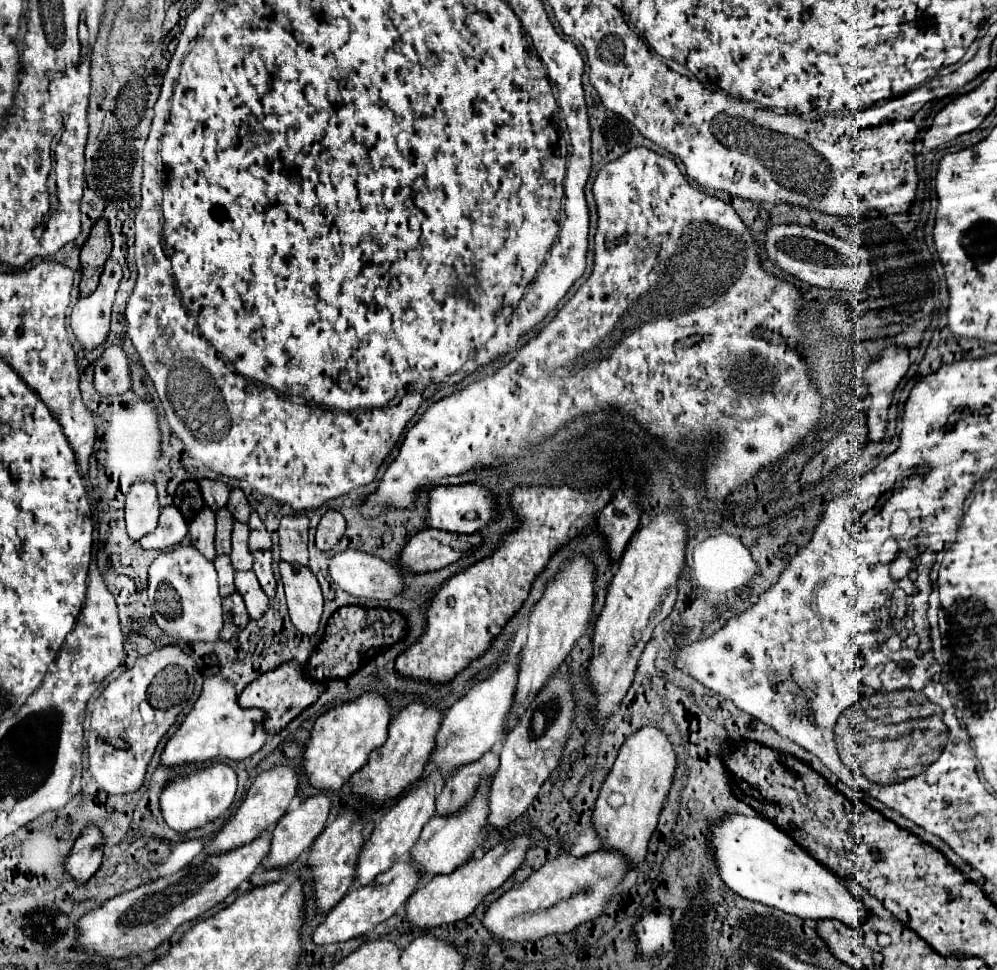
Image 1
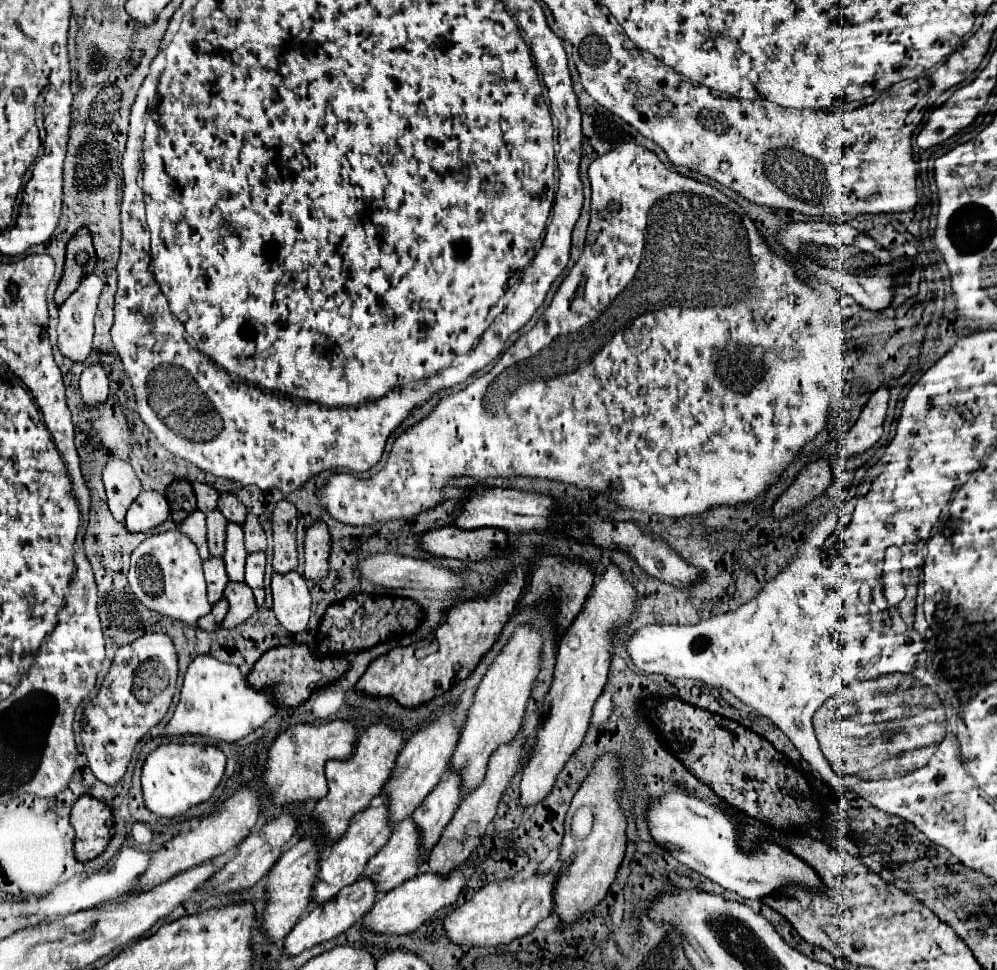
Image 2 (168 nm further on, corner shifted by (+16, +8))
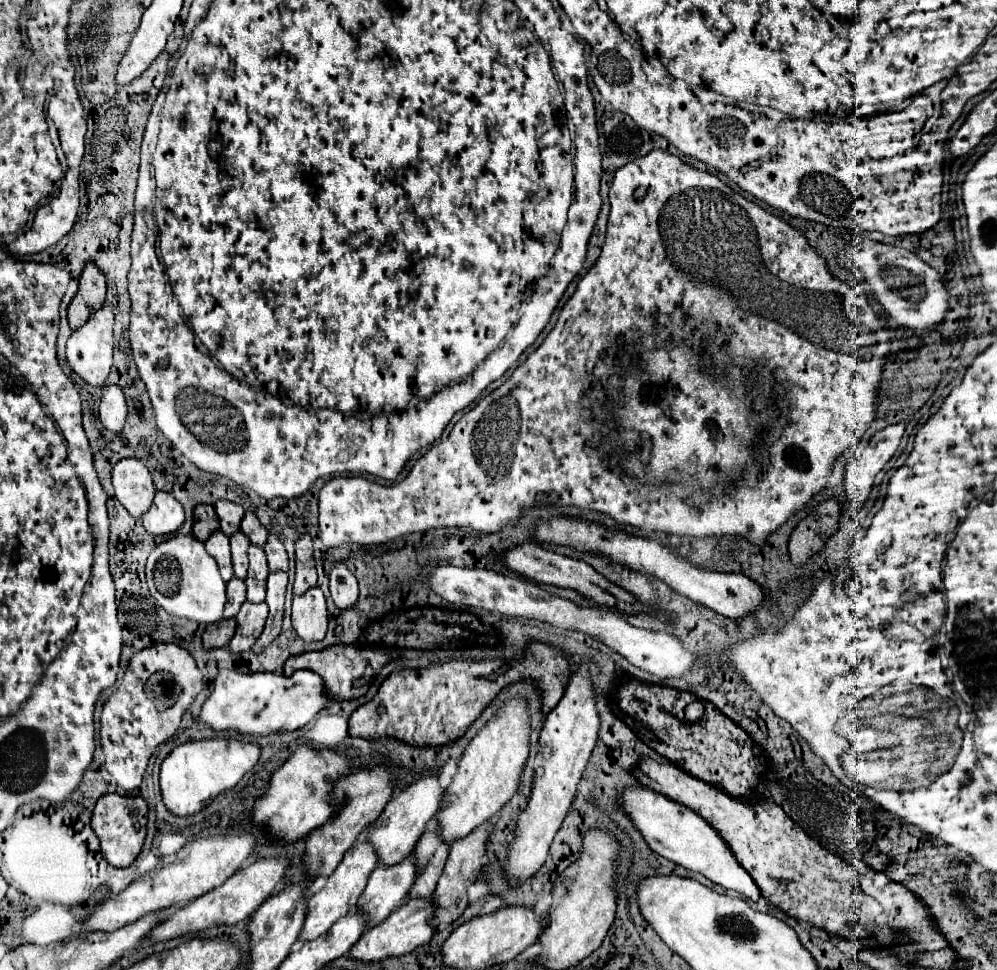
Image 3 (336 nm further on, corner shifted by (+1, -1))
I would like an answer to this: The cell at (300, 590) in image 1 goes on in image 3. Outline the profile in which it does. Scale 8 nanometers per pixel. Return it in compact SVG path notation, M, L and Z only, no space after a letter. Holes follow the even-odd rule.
M319 588L307 590L303 596L293 598L293 628L305 640L323 640L327 634L327 606Z

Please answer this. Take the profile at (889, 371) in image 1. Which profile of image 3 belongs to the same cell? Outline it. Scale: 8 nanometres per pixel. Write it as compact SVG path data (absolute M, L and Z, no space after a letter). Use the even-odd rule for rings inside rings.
M903 422L883 428L871 438L867 448L861 454L853 456L853 460L849 460L849 464L845 466L845 472L847 472L845 488L847 488L851 514L859 512L867 502L869 488L873 488L877 472L883 470L883 466L891 460L891 456L899 448L903 432L905 432Z

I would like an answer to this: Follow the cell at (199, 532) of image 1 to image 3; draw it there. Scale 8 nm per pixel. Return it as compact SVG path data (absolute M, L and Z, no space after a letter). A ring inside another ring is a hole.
M213 532L211 538L205 542L207 552L217 560L219 572L225 582L233 578L233 566L231 566L231 552L229 552L229 538L223 532Z

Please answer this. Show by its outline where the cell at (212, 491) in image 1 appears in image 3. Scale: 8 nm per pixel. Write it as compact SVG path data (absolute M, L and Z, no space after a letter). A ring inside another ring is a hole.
M219 500L215 504L215 512L217 512L219 520L221 520L221 532L225 532L227 536L239 532L239 524L241 524L241 520L245 516L245 510L239 504Z

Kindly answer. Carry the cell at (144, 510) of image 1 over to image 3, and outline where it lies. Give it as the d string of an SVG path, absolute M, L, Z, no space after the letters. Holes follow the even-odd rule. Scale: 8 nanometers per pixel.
M123 458L113 468L113 488L117 500L133 518L141 518L149 510L155 486L151 472L137 458Z

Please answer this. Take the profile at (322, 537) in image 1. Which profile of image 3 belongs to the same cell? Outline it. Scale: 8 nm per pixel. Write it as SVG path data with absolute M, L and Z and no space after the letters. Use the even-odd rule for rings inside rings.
M345 564L333 566L331 576L329 576L329 590L331 590L331 598L337 608L349 610L357 604L359 586L357 586L355 576L349 572L349 568Z

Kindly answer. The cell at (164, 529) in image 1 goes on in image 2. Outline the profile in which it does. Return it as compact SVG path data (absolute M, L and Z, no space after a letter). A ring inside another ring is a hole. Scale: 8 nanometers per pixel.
M142 491L138 499L132 503L126 515L126 527L132 533L144 533L150 529L156 529L168 519L168 503L164 495L154 491Z

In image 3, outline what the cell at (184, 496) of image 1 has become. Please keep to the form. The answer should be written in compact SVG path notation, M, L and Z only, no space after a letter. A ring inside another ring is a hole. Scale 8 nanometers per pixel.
M209 504L197 506L193 514L193 536L205 542L217 530L219 530L219 518L215 514L215 508Z

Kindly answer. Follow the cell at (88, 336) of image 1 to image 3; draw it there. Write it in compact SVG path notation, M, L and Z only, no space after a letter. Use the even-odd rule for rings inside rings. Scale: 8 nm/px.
M103 306L87 324L77 328L67 340L67 362L77 376L81 376L91 386L105 386L113 364L113 312L109 306Z

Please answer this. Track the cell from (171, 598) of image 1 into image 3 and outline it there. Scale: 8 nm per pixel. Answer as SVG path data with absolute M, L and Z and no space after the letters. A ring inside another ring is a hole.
M193 534L173 536L161 542L147 560L147 584L151 596L173 616L213 624L221 618L225 606L225 582L217 570L215 558L205 552L205 544Z

